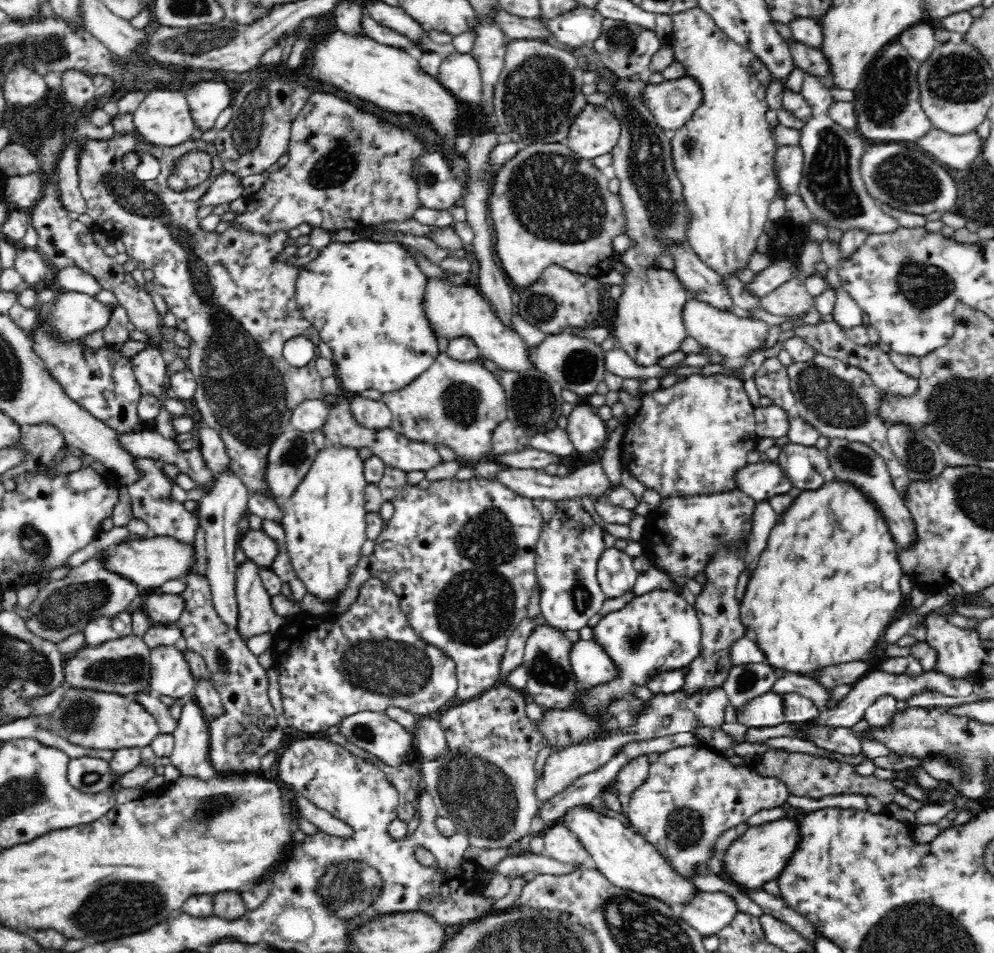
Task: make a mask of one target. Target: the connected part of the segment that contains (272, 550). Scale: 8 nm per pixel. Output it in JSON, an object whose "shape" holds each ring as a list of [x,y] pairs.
{"shape":[[[250,529],[239,542],[244,549],[247,559],[250,559],[261,568],[271,568],[280,554],[277,540],[274,540],[262,529]]]}

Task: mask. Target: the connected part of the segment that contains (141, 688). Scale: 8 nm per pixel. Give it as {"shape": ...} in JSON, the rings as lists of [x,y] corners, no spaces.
{"shape":[[[133,635],[106,640],[98,646],[85,644],[75,655],[64,660],[64,683],[75,690],[92,690],[107,694],[130,695],[149,691],[150,647]]]}

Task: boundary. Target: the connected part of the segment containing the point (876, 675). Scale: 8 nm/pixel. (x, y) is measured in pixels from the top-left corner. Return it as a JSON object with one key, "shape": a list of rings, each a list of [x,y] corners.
{"shape":[[[932,669],[931,671],[923,671],[921,674],[911,676],[910,674],[886,674],[884,671],[872,671],[866,674],[859,681],[852,685],[852,690],[848,695],[838,702],[833,708],[820,713],[813,724],[821,724],[822,726],[845,726],[852,728],[856,722],[860,722],[864,718],[865,710],[874,705],[874,702],[880,700],[884,696],[893,696],[897,701],[906,699],[911,695],[916,695],[921,691],[932,689],[950,696],[951,698],[966,698],[973,694],[973,683],[966,679],[946,678],[940,676],[938,672]]]}

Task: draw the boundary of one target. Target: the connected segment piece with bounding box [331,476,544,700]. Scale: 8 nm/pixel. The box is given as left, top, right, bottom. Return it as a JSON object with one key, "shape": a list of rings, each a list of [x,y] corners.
{"shape":[[[474,476],[468,478],[468,480],[458,480],[452,477],[441,481],[431,481],[426,489],[419,488],[418,485],[406,484],[391,502],[394,506],[394,514],[388,520],[386,528],[383,528],[377,536],[374,553],[363,557],[360,564],[356,566],[344,596],[338,600],[337,605],[331,610],[331,614],[340,618],[342,614],[350,612],[349,608],[358,600],[360,588],[370,579],[380,580],[398,596],[402,613],[406,616],[416,635],[428,644],[439,647],[455,662],[458,677],[456,700],[468,700],[470,697],[478,696],[501,682],[501,679],[498,678],[498,666],[500,666],[500,660],[504,656],[508,638],[519,628],[520,622],[528,618],[527,608],[528,603],[530,603],[531,592],[537,586],[534,546],[538,542],[538,534],[542,530],[544,517],[534,507],[534,503],[529,498],[514,492],[500,482]]]}

